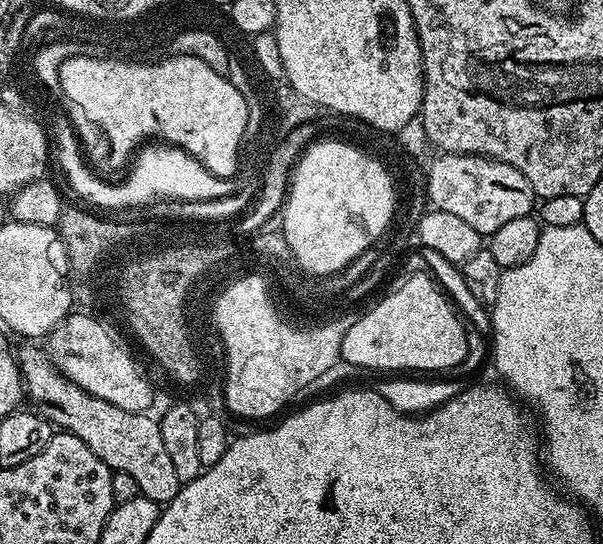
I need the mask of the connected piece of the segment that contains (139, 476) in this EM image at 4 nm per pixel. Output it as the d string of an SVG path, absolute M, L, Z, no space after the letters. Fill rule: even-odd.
M38 345L22 346L26 347L17 348L16 358L18 369L22 374L24 395L27 400L31 399L35 403L31 404L38 414L43 415L55 428L70 431L76 437L80 437L80 441L84 441L84 445L88 445L88 449L92 449L92 453L96 453L96 457L100 457L100 461L104 461L104 465L108 465L111 471L131 475L141 494L148 496L159 505L171 503L176 497L180 484L176 477L176 468L172 466L172 460L164 450L164 440L160 437L158 419L154 417L149 419L151 416L146 413L128 413L128 409L116 409L116 405L108 405L108 401L100 401L100 397L92 397L92 393L82 391L80 385L68 381L56 370L49 354L43 348L41 351Z

